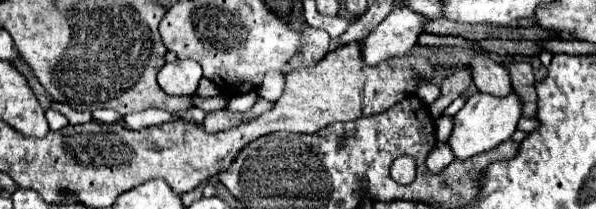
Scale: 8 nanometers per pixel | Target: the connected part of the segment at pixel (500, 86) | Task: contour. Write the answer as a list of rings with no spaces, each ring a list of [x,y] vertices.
[[[479,56],[471,60],[471,70],[473,70],[473,82],[479,92],[491,94],[491,96],[507,96],[509,90],[513,90],[511,80],[509,80],[509,70],[505,66],[499,66],[485,56]]]

